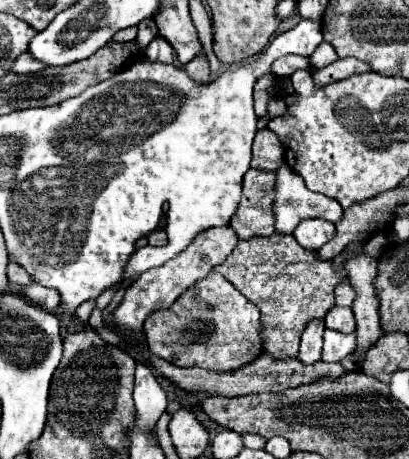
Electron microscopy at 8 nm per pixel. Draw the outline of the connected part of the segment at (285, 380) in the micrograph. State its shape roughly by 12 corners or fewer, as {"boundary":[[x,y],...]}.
{"boundary":[[261,353],[235,371],[151,365],[185,391],[223,397],[281,393],[317,377],[341,363],[273,361]]}

